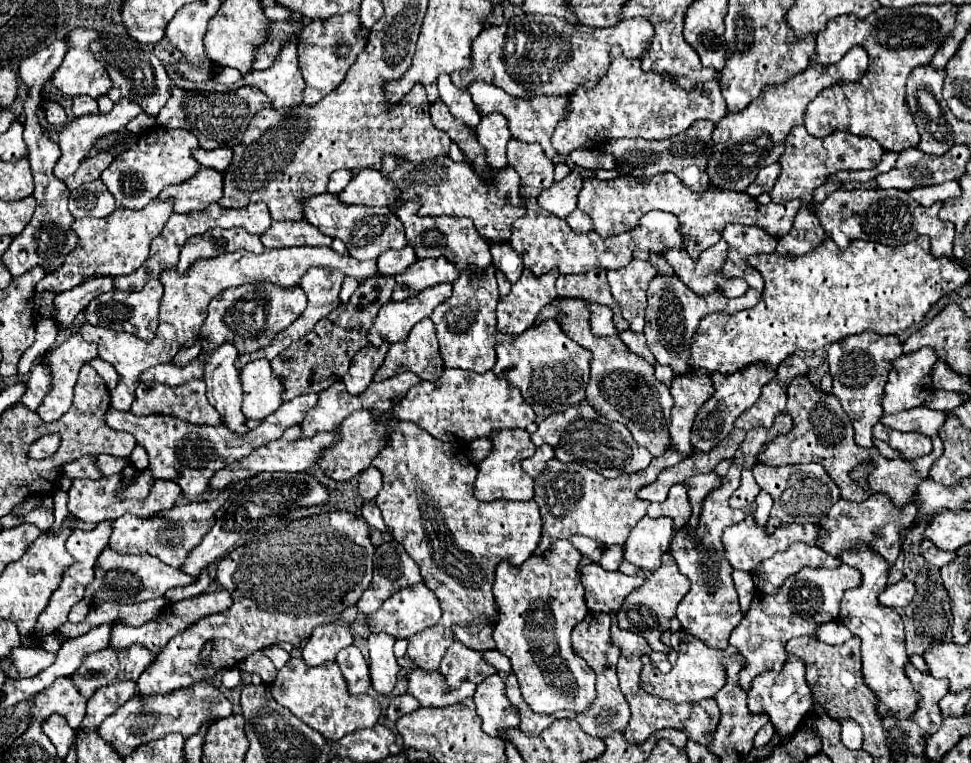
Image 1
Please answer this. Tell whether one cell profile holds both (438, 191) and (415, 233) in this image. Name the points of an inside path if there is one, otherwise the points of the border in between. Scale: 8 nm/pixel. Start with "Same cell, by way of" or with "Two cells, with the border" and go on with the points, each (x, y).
Two cells, with the border (396, 214), (396, 211), (407, 200), (417, 198), (419, 201), (418, 215), (470, 218), (474, 222), (478, 233), (483, 237), (483, 240), (491, 242)

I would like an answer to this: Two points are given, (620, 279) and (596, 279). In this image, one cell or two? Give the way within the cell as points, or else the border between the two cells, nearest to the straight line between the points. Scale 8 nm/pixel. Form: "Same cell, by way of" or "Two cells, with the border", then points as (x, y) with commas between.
Two cells, with the border (607, 272), (607, 280), (612, 297), (614, 301), (618, 302), (622, 317), (630, 324), (629, 329)

